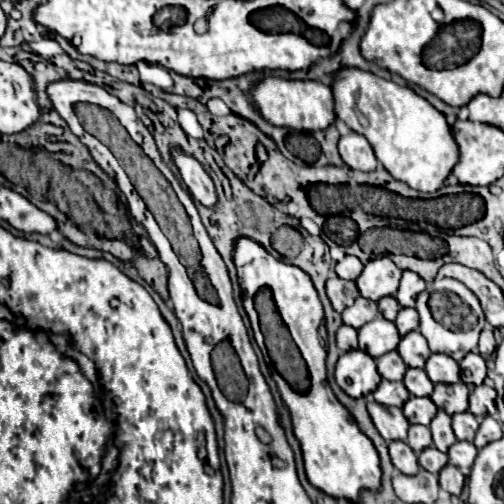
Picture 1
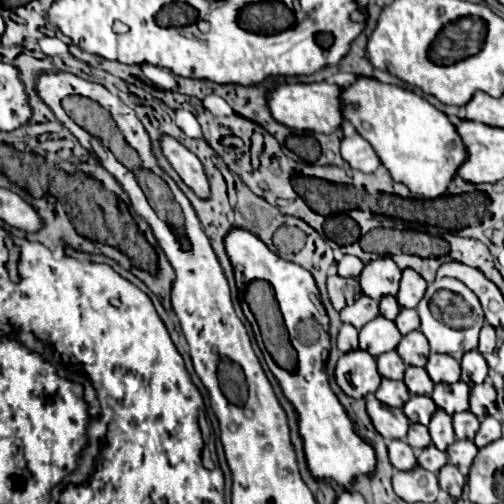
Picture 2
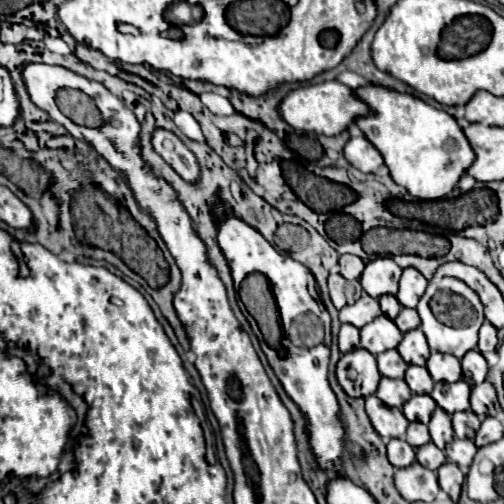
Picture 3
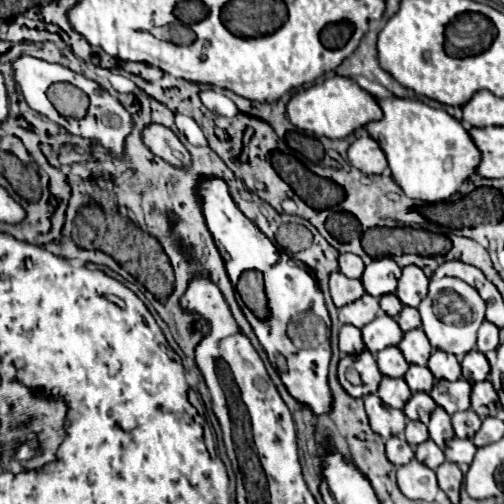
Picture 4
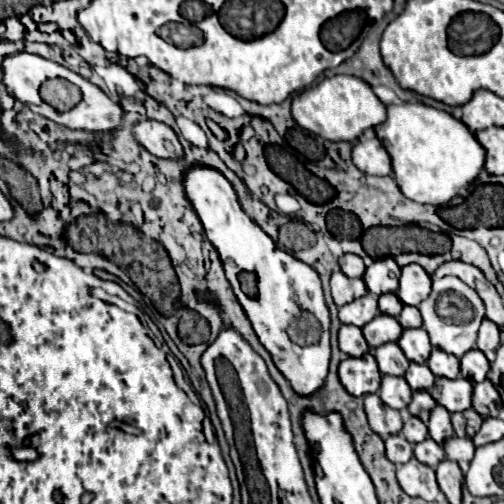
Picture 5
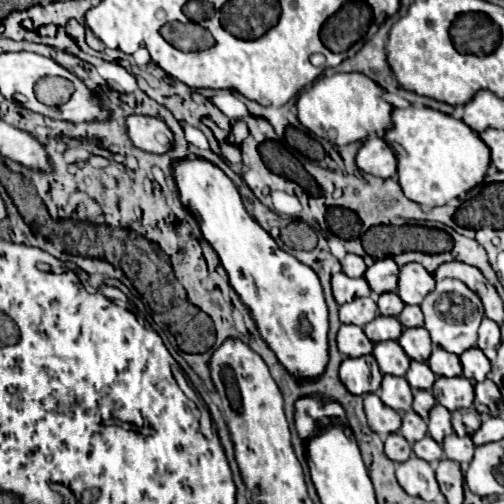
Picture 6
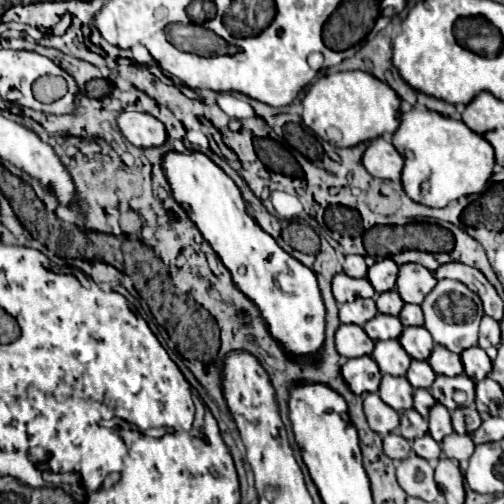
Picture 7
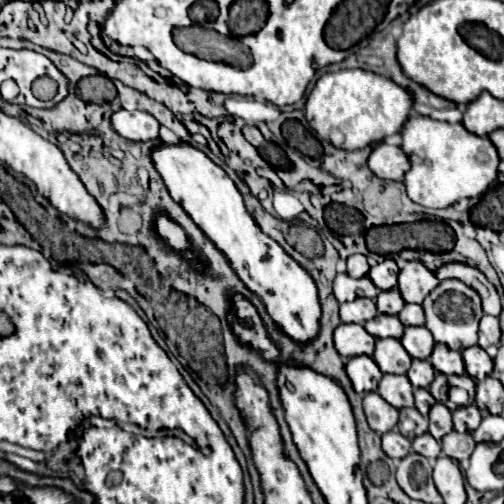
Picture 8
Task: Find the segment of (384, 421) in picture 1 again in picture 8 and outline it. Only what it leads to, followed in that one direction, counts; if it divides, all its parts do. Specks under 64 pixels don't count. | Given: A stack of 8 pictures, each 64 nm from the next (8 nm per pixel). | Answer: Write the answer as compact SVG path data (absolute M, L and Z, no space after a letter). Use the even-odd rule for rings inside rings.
M366 392L364 412L366 412L370 428L378 434L390 432L398 426L398 410L392 408L390 404L384 404L384 400L380 400L378 392Z

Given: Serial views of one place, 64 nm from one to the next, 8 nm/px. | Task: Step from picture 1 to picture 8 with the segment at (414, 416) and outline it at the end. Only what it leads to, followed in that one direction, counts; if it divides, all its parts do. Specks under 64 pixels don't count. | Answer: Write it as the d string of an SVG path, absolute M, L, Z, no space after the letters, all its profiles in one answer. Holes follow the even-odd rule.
M426 388L414 390L414 400L416 400L416 410L418 410L422 416L428 416L430 406L436 404L436 400L432 400L432 394L430 394Z

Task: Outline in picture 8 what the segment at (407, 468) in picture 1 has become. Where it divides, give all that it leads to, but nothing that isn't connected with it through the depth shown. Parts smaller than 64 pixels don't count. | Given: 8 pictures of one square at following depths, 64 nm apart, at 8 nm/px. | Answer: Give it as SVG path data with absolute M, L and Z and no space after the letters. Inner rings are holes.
M390 430L386 434L382 434L382 450L394 458L400 460L410 452L410 440L404 438L398 430Z

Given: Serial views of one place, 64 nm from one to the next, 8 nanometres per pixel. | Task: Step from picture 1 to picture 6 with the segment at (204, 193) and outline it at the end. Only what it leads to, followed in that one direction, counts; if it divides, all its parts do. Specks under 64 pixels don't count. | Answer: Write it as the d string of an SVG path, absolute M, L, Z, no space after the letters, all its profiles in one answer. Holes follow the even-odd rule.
M130 116L126 118L128 136L132 138L134 146L152 152L152 154L166 154L174 146L172 130L158 118L150 116Z

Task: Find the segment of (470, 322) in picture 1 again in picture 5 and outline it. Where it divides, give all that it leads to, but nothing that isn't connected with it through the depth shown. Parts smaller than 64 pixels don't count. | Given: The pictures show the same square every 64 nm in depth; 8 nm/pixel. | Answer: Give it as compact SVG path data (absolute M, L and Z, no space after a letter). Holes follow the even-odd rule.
M444 276L440 280L432 280L430 296L418 306L424 324L422 328L428 332L432 346L462 358L468 350L476 348L476 332L480 322L484 320L484 302L468 284L464 284L456 276Z

